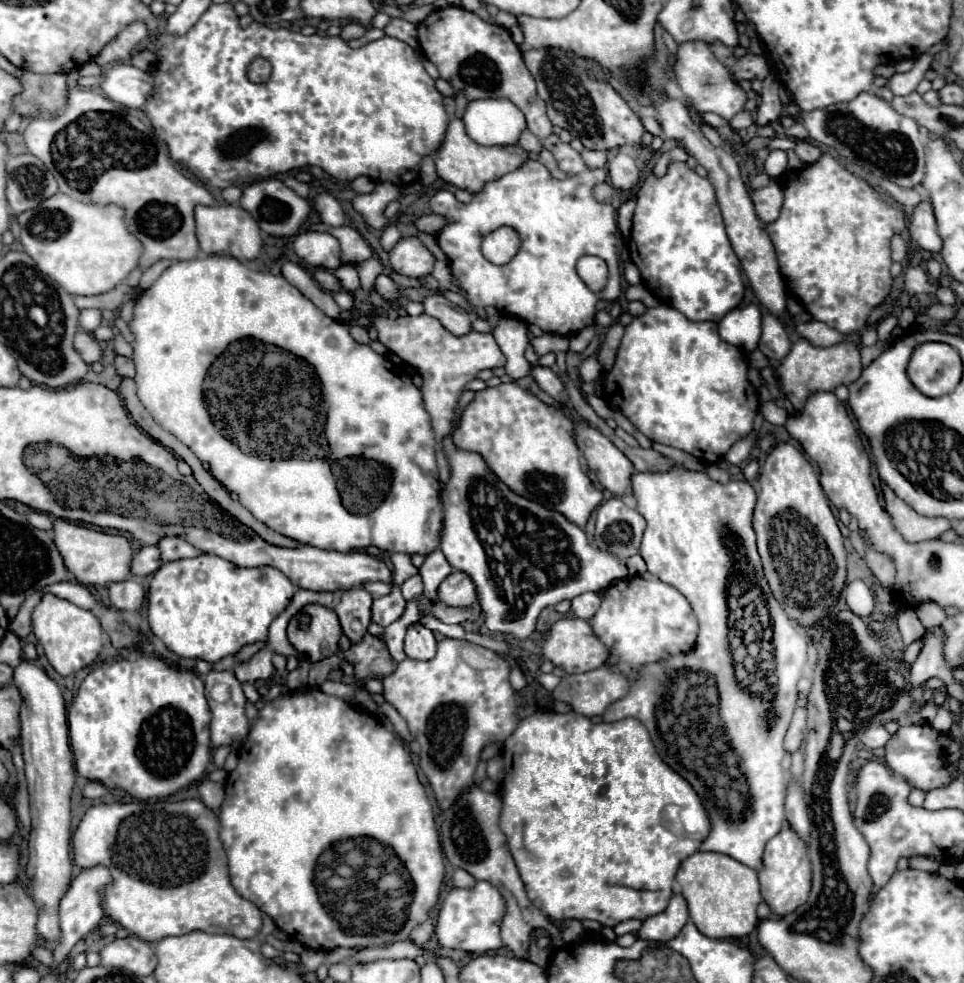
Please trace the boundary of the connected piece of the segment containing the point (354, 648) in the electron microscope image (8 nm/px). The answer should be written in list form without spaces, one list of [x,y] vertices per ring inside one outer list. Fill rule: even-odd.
[[[365,635],[359,643],[353,643],[349,651],[345,651],[345,659],[355,663],[355,677],[361,681],[367,677],[383,679],[397,667],[397,663],[389,657],[387,645],[373,635]]]

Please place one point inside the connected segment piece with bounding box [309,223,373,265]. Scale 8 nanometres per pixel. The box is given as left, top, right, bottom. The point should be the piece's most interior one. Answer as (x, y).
(354, 249)

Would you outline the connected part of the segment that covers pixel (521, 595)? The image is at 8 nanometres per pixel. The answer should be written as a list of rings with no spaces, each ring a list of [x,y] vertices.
[[[447,436],[443,439],[443,451],[447,455],[447,461],[449,461],[449,467],[451,467],[451,479],[443,491],[443,515],[445,515],[445,523],[443,523],[443,533],[441,533],[441,551],[443,555],[447,557],[449,565],[453,569],[459,569],[463,573],[469,575],[469,579],[473,581],[475,585],[475,595],[477,595],[477,605],[483,613],[483,625],[495,633],[495,635],[513,635],[515,639],[529,639],[533,633],[535,633],[535,625],[537,625],[537,617],[541,613],[541,609],[549,607],[549,605],[555,605],[563,599],[573,599],[585,591],[595,591],[595,593],[601,593],[603,589],[607,589],[609,585],[621,581],[627,577],[627,569],[623,567],[621,561],[617,561],[617,557],[613,557],[611,553],[605,553],[601,549],[593,549],[591,543],[587,541],[585,537],[585,531],[579,529],[577,525],[569,523],[561,513],[553,513],[551,509],[545,509],[525,497],[519,497],[515,495],[511,489],[507,489],[501,481],[497,481],[497,477],[491,473],[491,469],[485,465],[485,461],[481,459],[481,455],[477,453],[465,453],[461,449],[457,449],[453,445],[452,436]]]

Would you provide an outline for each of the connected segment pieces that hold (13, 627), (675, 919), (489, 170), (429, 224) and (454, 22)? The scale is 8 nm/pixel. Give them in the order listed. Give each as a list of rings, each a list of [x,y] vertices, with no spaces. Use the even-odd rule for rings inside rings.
[[[43,591],[27,597],[27,601],[25,601],[25,605],[21,605],[17,617],[11,619],[11,623],[9,623],[9,631],[15,633],[19,639],[25,639],[31,633],[31,611],[37,605],[37,601],[41,599],[41,593]]]
[[[675,893],[671,897],[669,907],[663,913],[653,915],[653,917],[643,921],[637,935],[641,939],[645,939],[645,941],[661,941],[661,943],[665,943],[665,941],[671,941],[683,929],[683,925],[687,921],[689,921],[687,903],[679,893]]]
[[[461,119],[449,121],[447,133],[445,133],[445,141],[439,147],[439,151],[435,153],[437,175],[443,181],[455,185],[457,189],[469,191],[471,195],[481,193],[487,183],[491,183],[491,181],[499,179],[499,177],[507,175],[509,171],[519,169],[527,161],[529,161],[529,153],[523,147],[519,147],[519,145],[507,145],[507,147],[497,147],[497,145],[495,147],[483,147],[483,145],[477,145],[475,141],[471,141],[467,137]]]
[[[421,215],[417,221],[415,221],[417,229],[423,231],[423,233],[431,233],[431,235],[437,235],[445,225],[449,225],[449,219],[445,219],[443,215]]]
[[[455,5],[433,11],[423,23],[417,25],[417,29],[421,53],[439,69],[441,79],[449,81],[455,91],[465,93],[469,101],[485,97],[509,97],[525,113],[527,127],[533,135],[545,139],[553,133],[553,125],[545,113],[545,103],[539,99],[535,81],[507,29],[489,25],[475,13]]]

